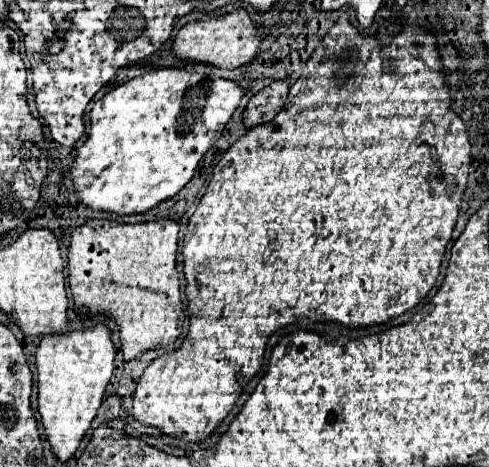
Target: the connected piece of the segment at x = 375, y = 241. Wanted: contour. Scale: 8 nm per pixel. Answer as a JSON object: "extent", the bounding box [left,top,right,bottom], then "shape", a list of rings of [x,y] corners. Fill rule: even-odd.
{"extent":[130,19,470,443],"shape":[[[342,19],[342,21],[340,21],[338,25],[334,25],[334,27],[330,29],[330,33],[322,39],[322,49],[318,49],[318,53],[316,53],[316,59],[318,59],[316,65],[326,65],[326,69],[328,69],[328,79],[326,79],[326,73],[322,75],[322,71],[320,71],[318,81],[314,81],[314,85],[310,85],[308,79],[298,79],[298,81],[290,87],[290,93],[288,93],[288,107],[284,107],[284,109],[274,117],[274,121],[250,129],[244,137],[240,137],[240,139],[224,153],[224,157],[220,159],[220,163],[214,167],[212,181],[210,181],[210,185],[208,185],[204,197],[200,199],[200,203],[198,203],[198,207],[196,207],[196,213],[190,217],[188,229],[186,229],[186,235],[184,235],[184,247],[182,247],[182,257],[184,257],[184,259],[182,259],[182,265],[184,265],[186,297],[188,299],[188,309],[190,312],[188,334],[181,345],[182,349],[180,349],[180,351],[176,351],[176,353],[172,353],[172,355],[162,355],[162,359],[156,359],[156,361],[152,361],[152,363],[146,367],[146,371],[144,371],[144,375],[142,375],[142,379],[140,379],[140,383],[138,383],[136,391],[134,391],[134,395],[132,395],[134,405],[132,405],[132,411],[130,411],[130,413],[132,413],[134,419],[138,419],[138,421],[140,421],[142,425],[146,425],[146,427],[158,429],[162,435],[170,435],[170,437],[182,439],[182,441],[186,441],[186,443],[202,443],[202,441],[206,441],[208,435],[212,435],[212,433],[216,431],[216,427],[226,419],[226,415],[232,411],[234,403],[236,403],[238,397],[242,395],[242,391],[244,391],[244,387],[248,385],[248,381],[262,369],[266,341],[268,341],[268,337],[270,337],[272,333],[276,333],[278,329],[282,329],[282,327],[286,327],[286,325],[292,325],[296,319],[302,319],[302,317],[312,319],[312,321],[316,321],[316,323],[320,323],[320,321],[338,323],[338,325],[344,325],[344,327],[348,327],[348,329],[362,329],[362,327],[382,325],[382,323],[386,323],[388,319],[394,319],[394,317],[398,317],[398,315],[404,315],[406,311],[410,311],[412,307],[416,307],[416,305],[430,293],[430,289],[432,289],[432,287],[436,285],[436,281],[438,281],[442,257],[444,257],[446,245],[448,245],[448,241],[450,241],[450,237],[452,237],[452,229],[454,229],[456,219],[458,219],[458,209],[460,209],[460,203],[462,203],[462,193],[464,193],[464,189],[466,189],[466,179],[468,179],[468,169],[470,169],[470,141],[468,141],[468,131],[466,131],[464,123],[458,119],[458,115],[450,111],[450,95],[448,95],[448,87],[444,85],[446,75],[444,75],[442,69],[440,69],[442,63],[440,63],[440,55],[438,55],[438,51],[436,51],[434,41],[436,41],[436,39],[434,39],[434,35],[430,35],[430,33],[412,31],[412,33],[400,33],[400,35],[396,35],[396,37],[392,39],[392,43],[390,43],[388,47],[380,47],[378,41],[376,41],[374,37],[362,37],[362,35],[358,35],[356,27],[352,27],[352,25],[348,23],[348,19]],[[340,67],[350,69],[350,71],[348,71],[350,75],[348,75],[348,73],[342,75],[342,73],[338,71]],[[316,83],[322,87],[322,89],[320,89],[320,97],[310,95],[310,93],[314,91],[314,87],[318,87]]]}

